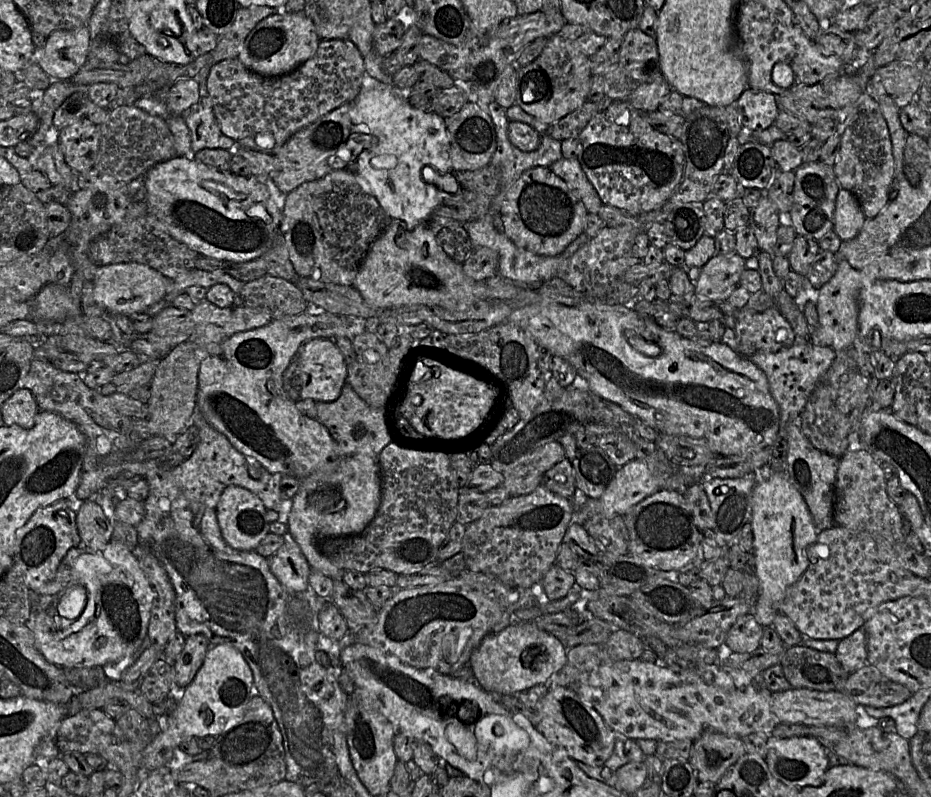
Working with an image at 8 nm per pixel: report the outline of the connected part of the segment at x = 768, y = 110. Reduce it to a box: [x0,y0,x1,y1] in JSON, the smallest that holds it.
[735,87,779,131]

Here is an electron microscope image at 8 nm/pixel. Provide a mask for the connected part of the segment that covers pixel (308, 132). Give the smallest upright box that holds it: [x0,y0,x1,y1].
[270,103,367,194]

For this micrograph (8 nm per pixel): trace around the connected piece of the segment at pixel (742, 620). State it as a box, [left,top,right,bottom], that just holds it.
[724,615,763,653]

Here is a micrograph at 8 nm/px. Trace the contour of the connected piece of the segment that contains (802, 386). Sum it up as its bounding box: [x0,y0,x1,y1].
[749,335,836,438]

